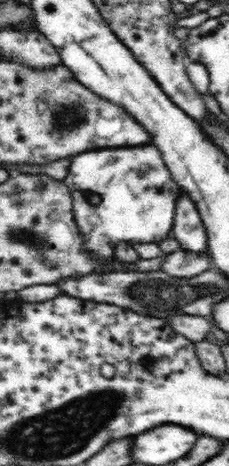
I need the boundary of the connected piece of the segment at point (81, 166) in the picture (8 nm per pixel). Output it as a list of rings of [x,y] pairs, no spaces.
[[[103,148],[102,150],[85,151],[71,157],[67,176],[63,182],[68,186],[73,201],[73,214],[79,227],[84,250],[94,260],[104,264],[118,261],[115,255],[117,243],[155,243],[171,236],[176,199],[181,187],[173,180],[161,154],[154,149],[139,148]]]

